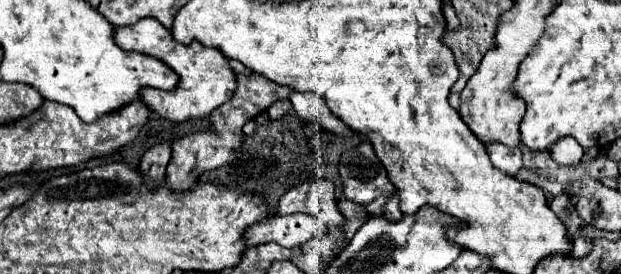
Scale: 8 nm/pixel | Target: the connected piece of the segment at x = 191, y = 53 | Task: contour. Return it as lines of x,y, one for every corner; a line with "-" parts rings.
141,19
139,23
135,23
131,27
117,27
115,29
115,43
121,49
137,51
137,53
161,59
181,77
181,85
177,85
175,91
161,91
161,89
147,87
141,93
143,103
151,111
159,113
161,117
165,117
169,121
183,123
183,121
189,121
189,119
209,117
209,113
213,109
217,109
219,105
227,103
231,99
233,91
235,91
237,77
235,77
235,73
229,65
229,59
219,49
205,47
199,41
193,41
189,45
181,45
173,39
171,31
165,29
155,19

